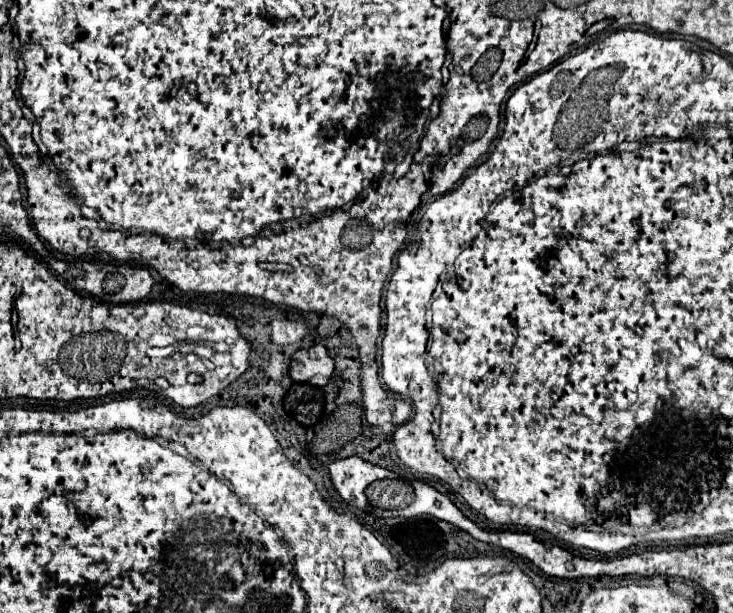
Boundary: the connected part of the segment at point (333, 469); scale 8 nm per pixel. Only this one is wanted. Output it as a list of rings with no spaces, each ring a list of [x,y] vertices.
[[[359,456],[335,460],[329,466],[329,472],[331,472],[333,486],[337,488],[341,498],[349,504],[355,504],[361,510],[367,510],[367,506],[373,506],[369,502],[369,496],[365,494],[365,488],[369,488],[375,480],[397,478],[397,476],[389,474],[387,470],[367,472],[367,460],[363,460]]]

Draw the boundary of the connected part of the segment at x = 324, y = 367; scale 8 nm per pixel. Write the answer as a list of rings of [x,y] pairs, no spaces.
[[[323,344],[301,348],[291,360],[291,378],[295,382],[307,382],[313,386],[325,386],[335,370],[333,358]]]

